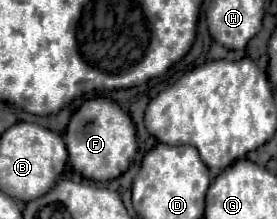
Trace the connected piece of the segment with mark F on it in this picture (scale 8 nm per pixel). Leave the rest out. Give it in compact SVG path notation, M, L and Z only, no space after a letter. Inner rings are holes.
M94 98L86 100L72 116L64 142L70 154L70 164L76 172L80 172L88 180L106 182L114 180L120 174L124 174L130 166L132 156L138 150L136 144L136 128L130 120L130 116L112 100L106 98Z

